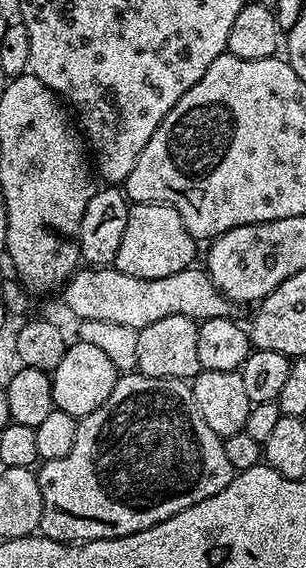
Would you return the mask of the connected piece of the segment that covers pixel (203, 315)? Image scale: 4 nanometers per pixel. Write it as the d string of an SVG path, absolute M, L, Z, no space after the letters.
M81 268L65 283L65 306L77 317L77 320L107 320L110 324L127 324L127 328L137 331L147 328L147 324L155 324L155 320L163 320L166 316L187 316L200 324L212 318L228 318L235 310L234 303L229 301L219 288L209 279L201 268L190 268L183 272L174 272L172 276L159 276L155 280L147 280L139 276L127 276L127 272L119 272L115 268Z

